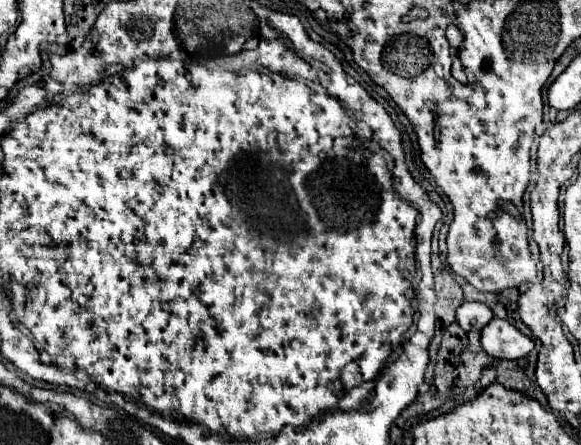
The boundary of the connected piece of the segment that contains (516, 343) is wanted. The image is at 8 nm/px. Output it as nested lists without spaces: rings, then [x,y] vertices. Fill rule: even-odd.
[[[493,317],[481,331],[481,347],[495,359],[521,359],[535,347],[535,343],[509,321]]]

